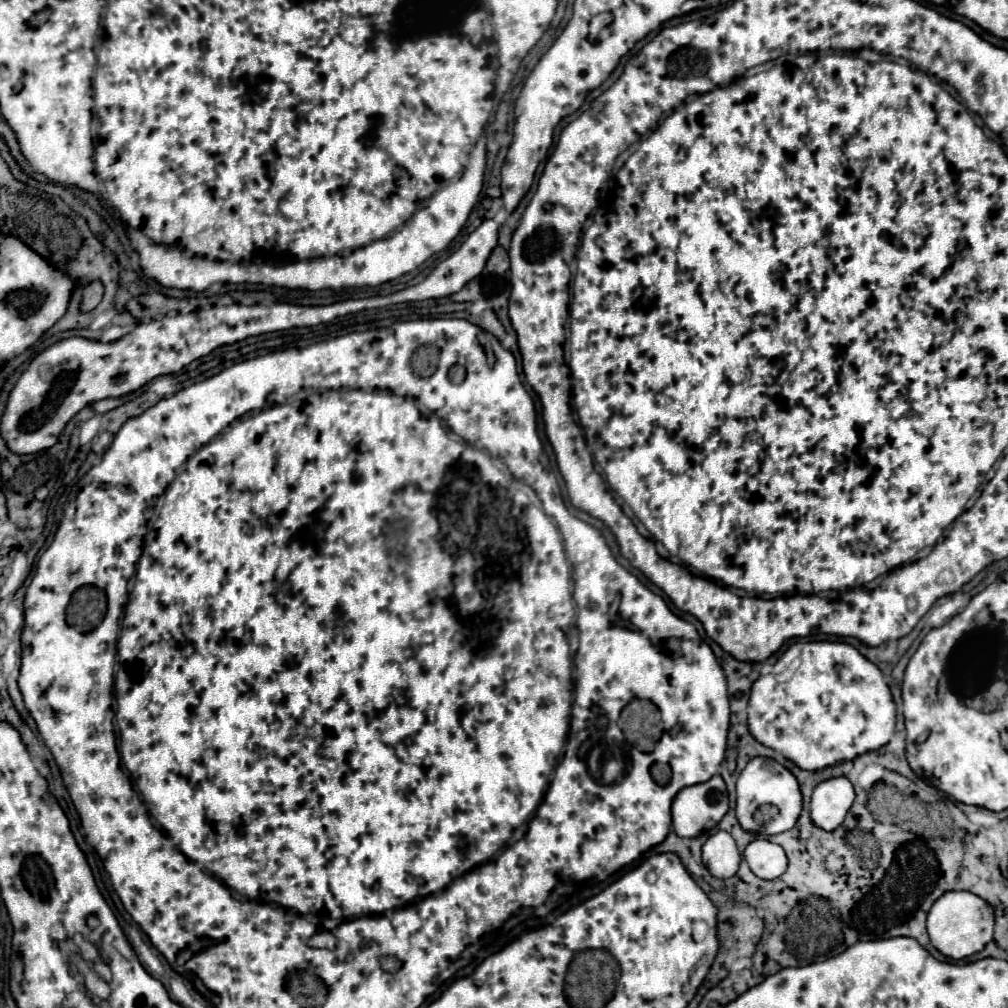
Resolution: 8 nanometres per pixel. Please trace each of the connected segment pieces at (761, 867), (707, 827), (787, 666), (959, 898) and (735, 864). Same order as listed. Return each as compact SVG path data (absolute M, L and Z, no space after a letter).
M755 839L745 849L745 859L749 863L749 869L759 879L777 879L787 869L787 857L781 845L775 845L767 839Z
M715 775L705 783L687 787L677 793L671 815L673 831L679 837L699 837L717 827L729 809L725 781Z
M811 641L791 645L777 659L771 673L761 675L753 683L747 707L747 725L761 745L775 749L805 771L821 771L887 745L895 733L895 715L897 711L891 689L877 665L849 643Z
M947 891L927 915L931 945L949 959L965 959L979 953L993 939L993 907L969 891Z
M727 831L713 833L703 845L703 863L713 877L719 879L733 877L741 863L735 839Z

